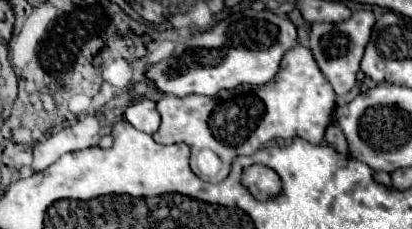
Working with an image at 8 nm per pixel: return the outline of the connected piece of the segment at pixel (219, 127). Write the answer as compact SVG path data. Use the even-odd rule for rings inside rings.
M296 43L280 63L280 71L266 85L240 85L230 91L220 91L216 97L192 95L192 97L162 97L156 107L162 117L160 129L154 133L156 143L186 143L192 149L190 167L192 171L210 183L218 183L228 177L232 159L238 155L256 153L264 143L272 139L292 139L302 137L308 143L318 145L324 141L324 131L332 121L332 109L336 105L334 89L322 75L314 61L312 51ZM208 149L216 153L222 167L216 177L204 177L196 165L198 153Z

